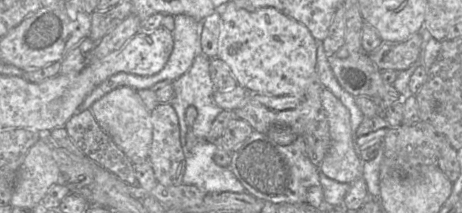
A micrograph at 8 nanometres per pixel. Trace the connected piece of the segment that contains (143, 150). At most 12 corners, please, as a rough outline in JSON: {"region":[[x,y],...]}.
{"region":[[119,87],[90,109],[133,164],[148,161],[150,111]]}

